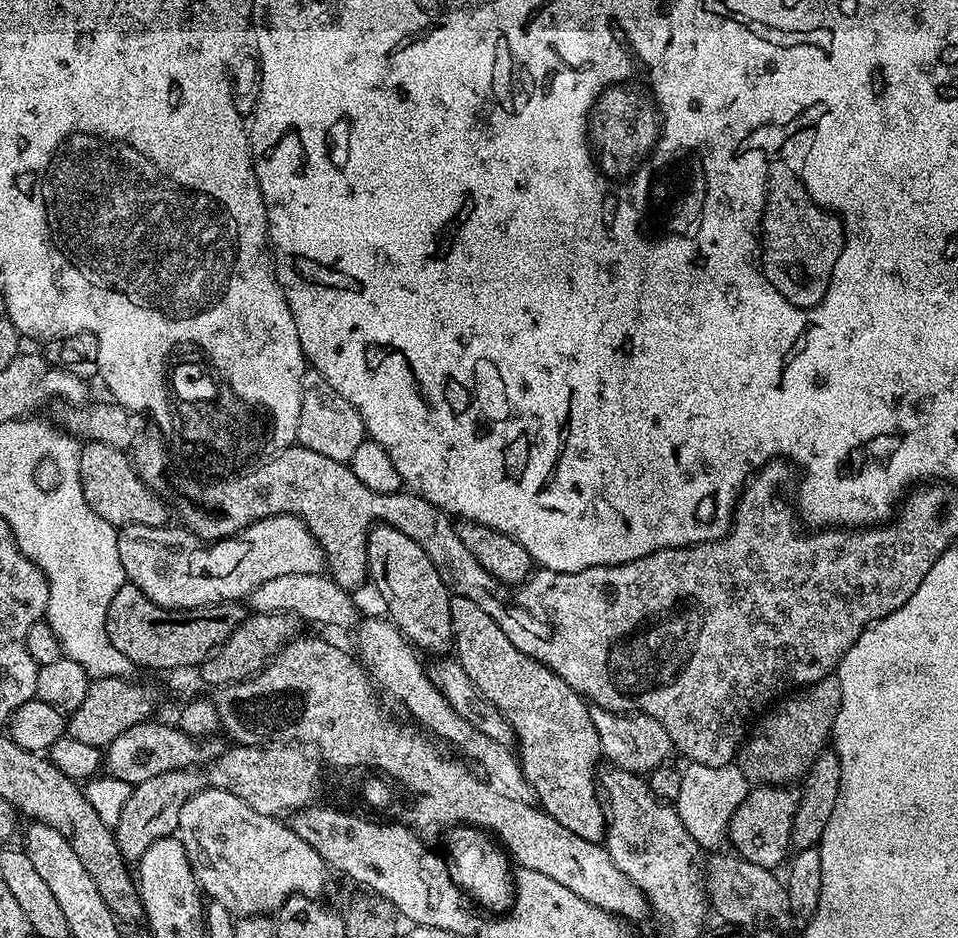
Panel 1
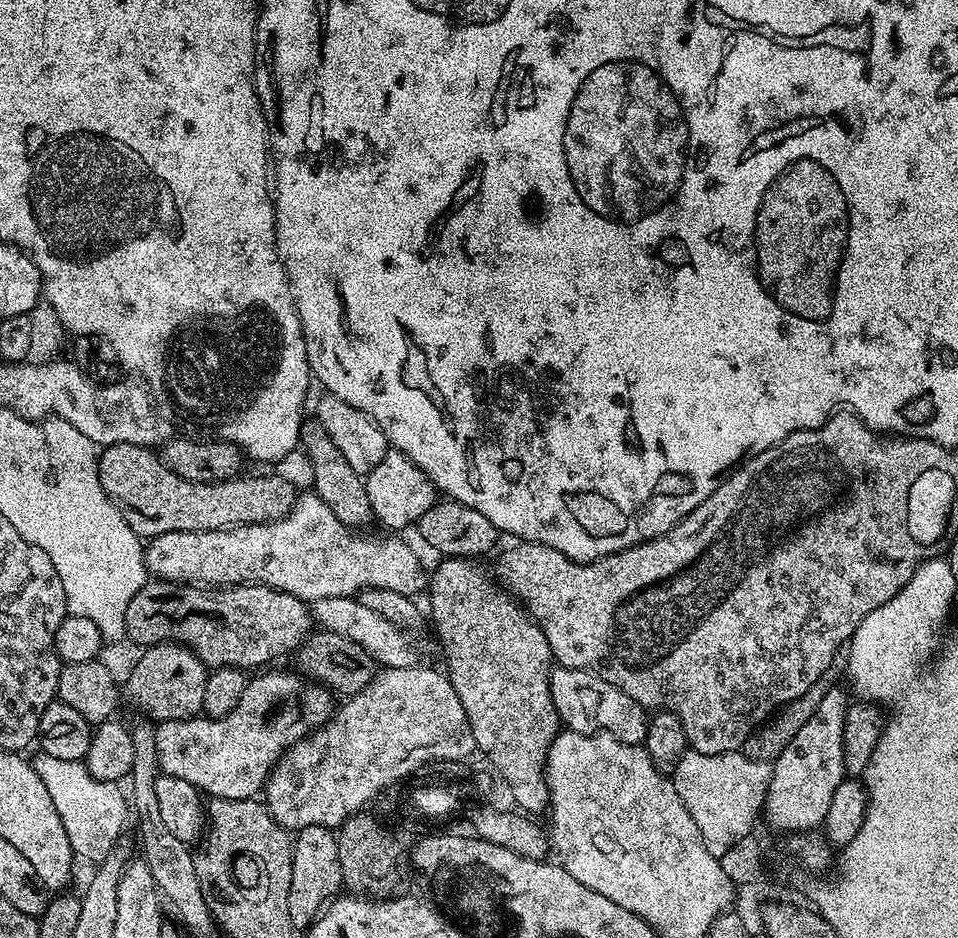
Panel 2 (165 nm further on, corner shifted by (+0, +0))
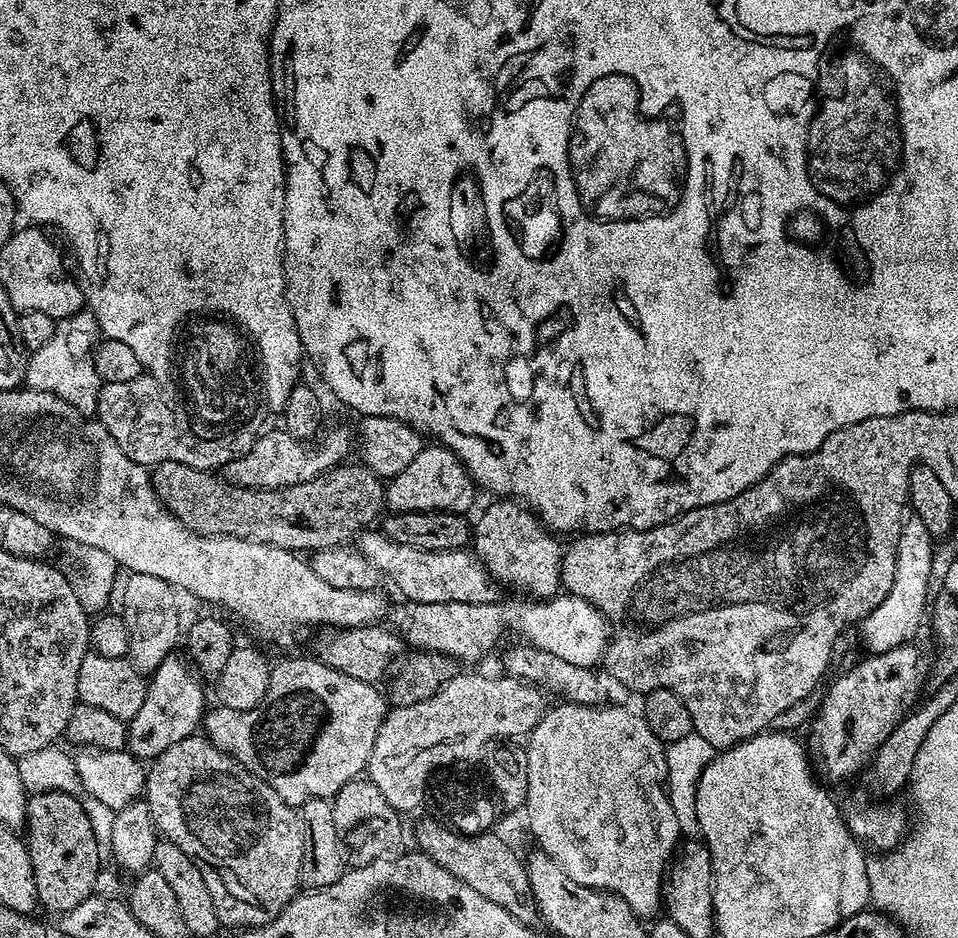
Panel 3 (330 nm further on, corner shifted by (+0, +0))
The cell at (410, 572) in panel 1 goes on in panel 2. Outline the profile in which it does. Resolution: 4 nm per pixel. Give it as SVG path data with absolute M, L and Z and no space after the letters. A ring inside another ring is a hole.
M308 418L301 423L299 447L302 452L304 448L308 455L308 464L312 467L311 487L322 498L322 502L326 502L330 510L334 510L334 518L353 530L363 529L363 524L371 525L374 517L361 473L350 470L346 458L342 458L342 450L338 450L338 446L330 442L330 436L326 434L326 430L322 430L316 419Z

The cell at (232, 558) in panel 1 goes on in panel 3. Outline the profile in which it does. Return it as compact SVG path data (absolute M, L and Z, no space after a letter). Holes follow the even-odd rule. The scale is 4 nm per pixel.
M368 530L363 533L362 551L385 577L396 583L405 601L413 604L495 604L497 581L493 580L480 561L471 551L427 552L414 546L399 544L384 535L380 530Z

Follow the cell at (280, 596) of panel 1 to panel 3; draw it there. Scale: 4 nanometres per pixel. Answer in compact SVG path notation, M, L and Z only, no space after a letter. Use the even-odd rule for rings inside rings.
M557 594L551 600L523 599L513 604L399 602L392 608L390 624L405 645L421 652L452 656L458 662L465 660L468 666L490 655L507 632L513 632L523 643L546 650L574 666L595 669L601 663L604 647L610 639L610 625L593 604L571 594Z

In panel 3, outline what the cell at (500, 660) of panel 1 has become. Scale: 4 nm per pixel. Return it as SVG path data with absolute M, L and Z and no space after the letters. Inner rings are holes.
M496 498L493 504L474 520L470 541L474 555L484 564L484 569L493 580L509 580L521 584L529 597L551 600L561 591L560 561L564 548L557 537L544 527L533 509L512 498ZM556 539L556 540L555 540ZM476 547L476 548L475 548Z

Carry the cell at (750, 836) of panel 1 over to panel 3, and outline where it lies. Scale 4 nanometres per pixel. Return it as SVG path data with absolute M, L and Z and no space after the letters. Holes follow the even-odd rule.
M905 642L885 652L865 655L865 660L858 661L849 672L842 673L829 686L828 693L823 693L810 724L810 752L814 757L815 771L821 777L846 780L855 772L863 773L882 742L890 738L890 730L894 730L894 726L898 726L917 703L916 695L923 690L924 678L930 674L930 660L914 645Z

